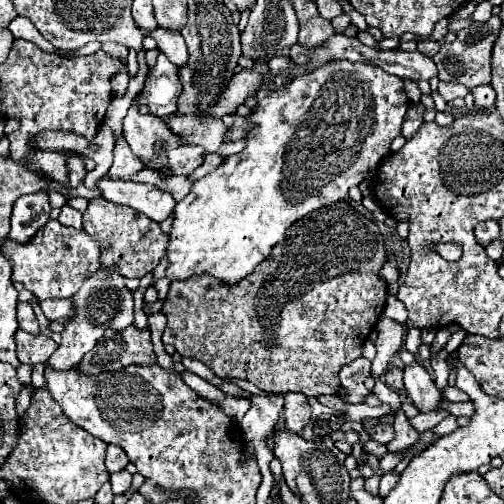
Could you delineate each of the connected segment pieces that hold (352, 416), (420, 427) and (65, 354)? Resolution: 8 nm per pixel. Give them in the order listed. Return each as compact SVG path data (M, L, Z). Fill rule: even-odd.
M344 403L347 409L346 422L356 421L361 422L365 418L379 418L390 412L390 406L388 404L381 404L378 407L369 407L367 404L348 404Z
M439 410L431 413L419 413L417 416L410 418L409 421L418 432L423 432L435 427L447 415L449 415L449 412L446 410Z
M99 269L85 279L77 295L73 295L73 315L61 333L61 347L49 359L53 369L71 369L105 335L105 329L125 329L133 323L133 291L125 287L125 281L127 277L109 273L109 269Z

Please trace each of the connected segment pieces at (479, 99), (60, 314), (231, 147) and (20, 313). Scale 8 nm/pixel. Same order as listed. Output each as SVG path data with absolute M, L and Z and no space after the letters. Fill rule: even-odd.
M491 85L475 87L471 93L473 93L473 99L475 99L475 107L479 107L479 109L493 107L493 103L495 103L495 91L493 91Z
M45 299L40 301L40 307L49 321L65 319L71 315L71 299Z
M239 139L230 143L221 143L221 147L219 147L219 155L223 155L223 157L227 157L227 155L233 155L241 152L245 147L245 139Z
M19 303L17 305L17 321L19 321L19 327L27 333L33 333L37 335L39 333L39 323L35 319L35 313L31 309L29 303Z

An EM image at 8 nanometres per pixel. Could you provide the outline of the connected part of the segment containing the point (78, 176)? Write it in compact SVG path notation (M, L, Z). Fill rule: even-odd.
M67 153L69 157L69 187L79 187L87 175L85 161L87 157L81 157L81 153Z

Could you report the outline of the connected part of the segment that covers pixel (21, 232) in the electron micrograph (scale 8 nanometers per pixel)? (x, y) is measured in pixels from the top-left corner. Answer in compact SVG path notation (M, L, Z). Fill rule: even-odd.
M45 191L21 195L13 203L9 237L21 243L29 241L49 221L49 211L51 211L51 205Z

